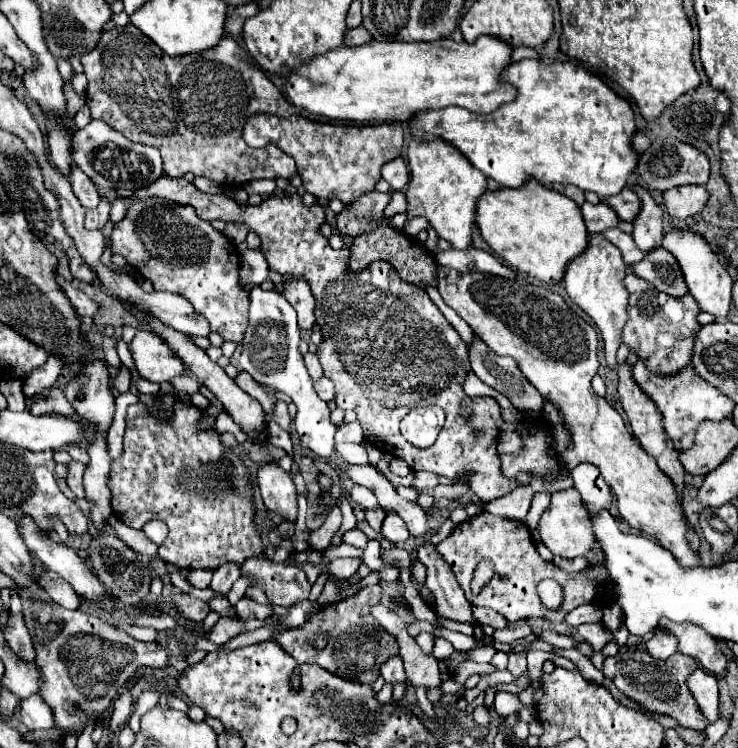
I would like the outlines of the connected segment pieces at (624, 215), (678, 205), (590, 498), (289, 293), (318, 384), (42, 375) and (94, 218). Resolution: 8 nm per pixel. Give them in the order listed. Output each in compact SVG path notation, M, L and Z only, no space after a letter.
M624 187L618 195L602 197L600 201L606 203L608 207L612 207L622 221L634 221L636 211L640 211L640 199L636 197L636 193L630 187Z
M682 185L672 187L662 193L666 211L674 219L686 219L700 213L708 201L708 191L702 185Z
M578 465L578 467L574 467L572 469L572 479L574 479L574 487L584 497L586 507L590 507L592 511L610 509L612 491L606 485L606 481L602 479L596 465Z
M286 279L282 295L296 309L300 329L312 329L316 323L316 319L314 319L316 299L310 291L310 285L304 279Z
M320 377L318 381L314 381L314 389L320 399L324 399L324 401L334 401L336 391L334 391L334 383L332 383L328 377Z
M50 353L48 361L26 379L26 383L24 383L24 395L30 397L30 399L48 395L48 391L54 385L56 377L62 373L62 367L64 367L64 359L60 359L60 357L56 357L56 355Z
M102 199L100 205L96 207L96 211L92 209L92 213L86 213L86 227L88 229L102 229L110 221L108 213L110 213L110 201Z

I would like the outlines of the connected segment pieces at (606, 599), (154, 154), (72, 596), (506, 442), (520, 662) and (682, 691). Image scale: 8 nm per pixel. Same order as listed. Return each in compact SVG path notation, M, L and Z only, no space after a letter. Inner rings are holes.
M488 511L478 513L474 517L470 517L468 521L460 523L454 527L452 535L446 537L440 547L436 545L436 549L440 549L442 557L448 561L448 565L452 567L460 587L464 589L468 601L472 605L480 605L480 607L490 607L494 611L498 611L500 615L504 615L510 623L516 623L518 619L532 619L532 617L542 617L548 621L564 621L566 613L570 613L574 607L586 603L602 603L602 605L610 605L610 587L600 587L596 581L592 581L590 577L586 577L586 569L580 573L564 573L562 569L558 569L556 565L544 561L536 547L534 541L530 537L530 531L524 523L520 521L508 521L504 517L496 517L490 515ZM482 559L492 559L496 565L496 577L478 593L474 595L470 589L470 579L472 573L478 565L478 561ZM542 579L556 579L562 585L564 591L564 599L560 603L558 609L546 609L546 605L540 601L536 585Z
M92 119L86 127L78 129L72 137L72 161L86 173L96 187L110 187L118 191L140 189L140 185L150 185L164 175L160 151L142 143L132 143L122 133L114 131L108 123Z
M46 571L40 577L36 577L36 583L60 605L70 607L70 609L78 609L80 607L80 599L76 595L76 591L62 579L58 577L54 571Z
M502 433L498 439L498 451L500 453L516 453L520 451L520 437L516 433Z
M510 654L508 657L507 670L514 675L514 677L520 677L524 671L526 671L526 657L518 657L517 654Z
M628 649L624 653L618 653L614 657L606 657L602 673L610 677L616 687L630 699L642 703L654 713L662 713L668 717L678 719L684 727L702 731L708 725L708 719L700 713L694 697L690 695L686 687L688 675L698 667L696 659L684 653L674 653L670 659L654 659L648 651L638 651L638 649Z

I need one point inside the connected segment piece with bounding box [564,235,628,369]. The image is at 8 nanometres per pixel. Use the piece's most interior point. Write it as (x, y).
(594, 282)

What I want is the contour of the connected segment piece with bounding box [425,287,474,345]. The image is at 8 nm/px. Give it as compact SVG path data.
M427 287L425 291L428 293L429 297L436 304L436 306L439 308L445 318L456 329L462 340L467 345L470 345L474 335L470 326L444 302L436 287Z

